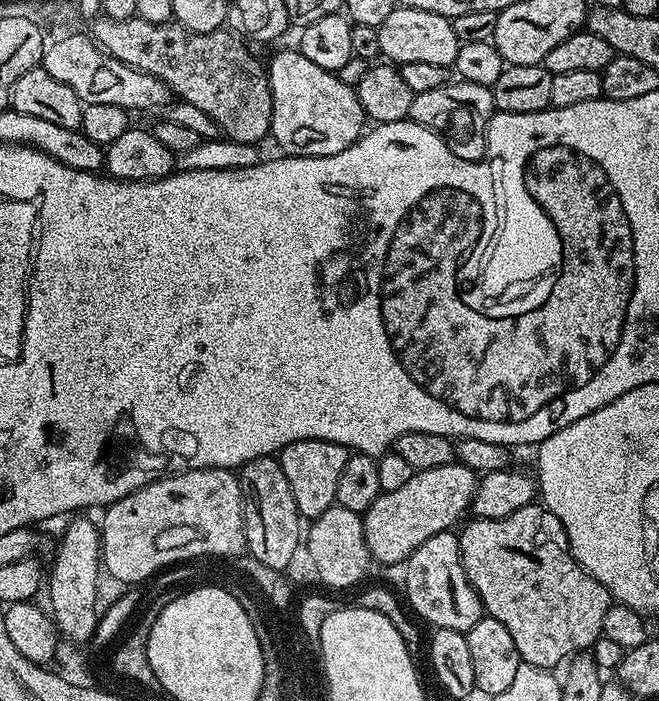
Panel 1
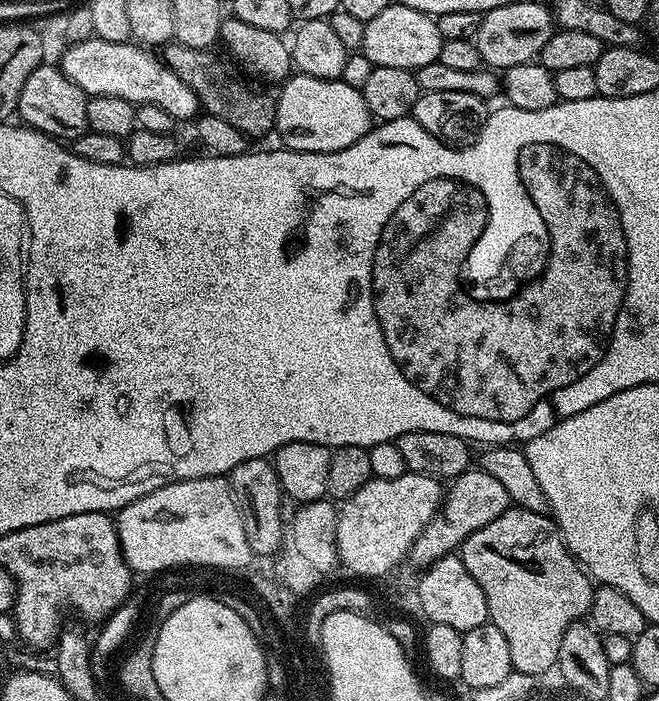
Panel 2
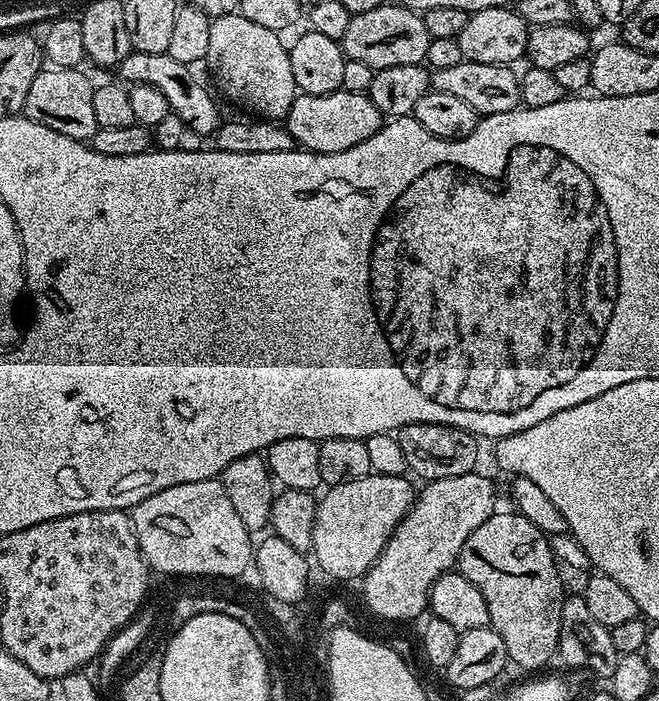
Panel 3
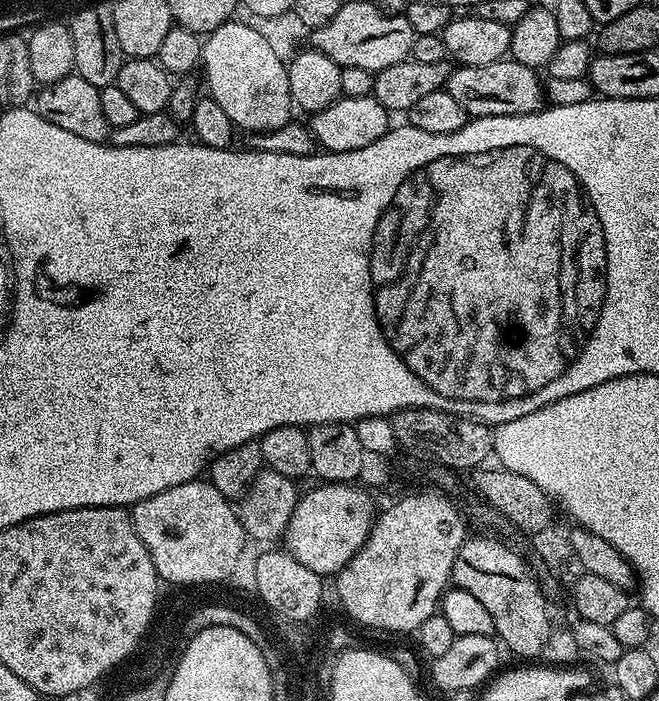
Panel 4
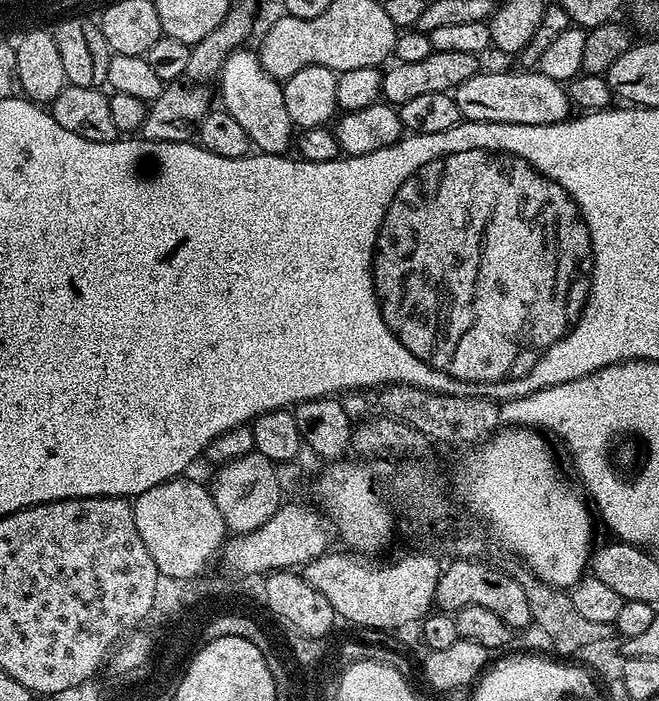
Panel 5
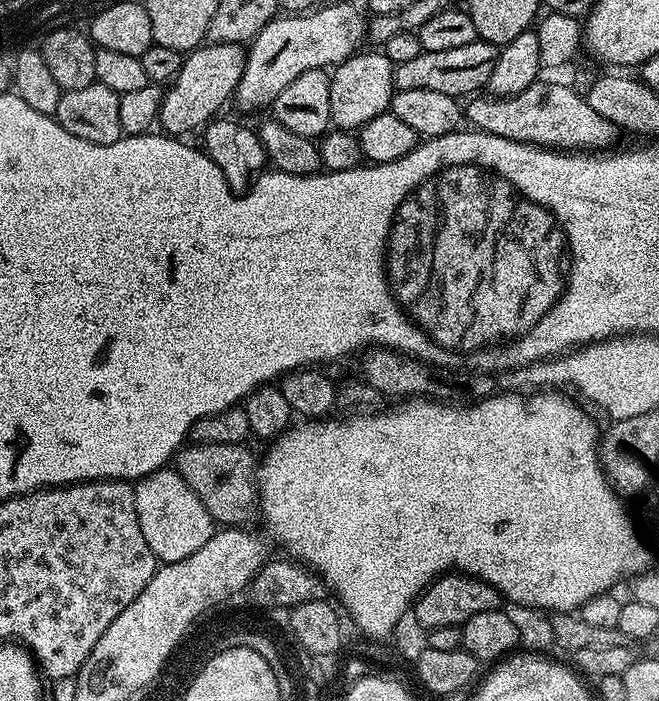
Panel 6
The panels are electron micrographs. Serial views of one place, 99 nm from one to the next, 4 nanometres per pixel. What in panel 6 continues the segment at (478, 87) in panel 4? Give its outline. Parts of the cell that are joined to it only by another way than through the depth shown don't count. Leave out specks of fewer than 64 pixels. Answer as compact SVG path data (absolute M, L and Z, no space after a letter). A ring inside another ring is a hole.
M544 78L513 96L473 95L466 104L466 120L481 132L557 150L604 150L611 145L614 133L614 125L602 114L594 114L583 95L567 83L547 84Z

